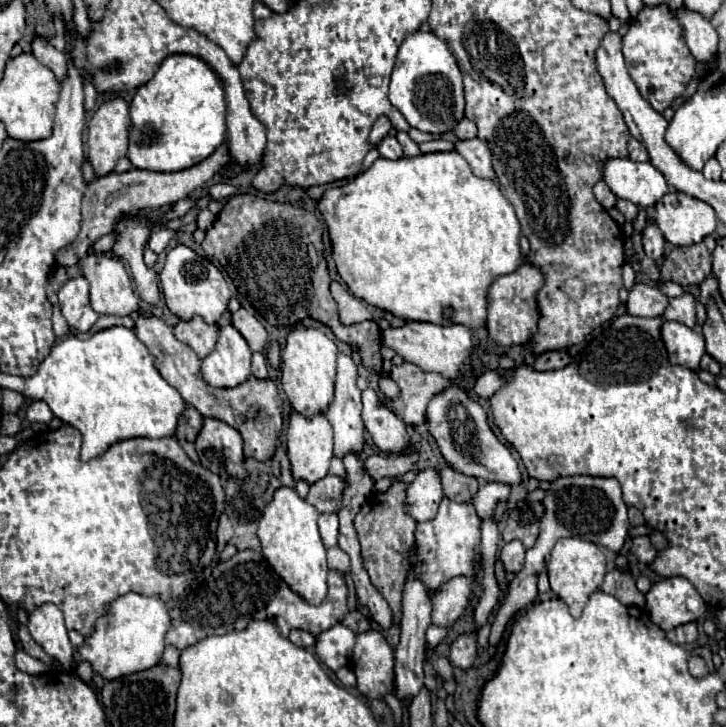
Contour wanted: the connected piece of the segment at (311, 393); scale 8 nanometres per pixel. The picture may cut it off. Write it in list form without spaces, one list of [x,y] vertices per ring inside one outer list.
[[[296,329],[288,335],[282,351],[282,387],[296,413],[314,417],[314,413],[324,413],[330,407],[330,401],[334,401],[336,359],[338,347],[322,331]]]

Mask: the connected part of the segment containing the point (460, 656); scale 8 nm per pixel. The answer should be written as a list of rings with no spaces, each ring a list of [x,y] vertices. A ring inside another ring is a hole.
[[[476,633],[458,635],[458,639],[452,643],[452,651],[450,651],[452,665],[456,665],[460,669],[472,667],[474,659],[476,659],[476,645],[478,645],[478,635]]]

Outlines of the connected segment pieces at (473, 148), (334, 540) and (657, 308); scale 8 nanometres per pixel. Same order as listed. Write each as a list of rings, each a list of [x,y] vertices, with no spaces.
[[[478,137],[468,139],[468,141],[456,141],[456,151],[470,163],[474,175],[484,177],[484,179],[494,179],[490,149],[484,141],[480,141]]]
[[[320,515],[318,519],[318,527],[320,527],[320,535],[322,535],[322,543],[326,549],[336,547],[338,545],[338,515]]]
[[[636,283],[630,289],[626,311],[630,315],[640,315],[640,317],[660,317],[666,305],[668,305],[668,297],[662,295],[656,287],[650,287],[646,283]]]

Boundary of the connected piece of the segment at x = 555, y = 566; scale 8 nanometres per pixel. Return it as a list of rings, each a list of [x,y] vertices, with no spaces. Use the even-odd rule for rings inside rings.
[[[560,539],[550,553],[550,561],[548,561],[550,587],[562,601],[568,603],[570,613],[574,617],[582,615],[586,601],[590,599],[594,591],[600,589],[604,581],[604,575],[607,573],[605,553],[601,546],[582,541],[582,539]]]

